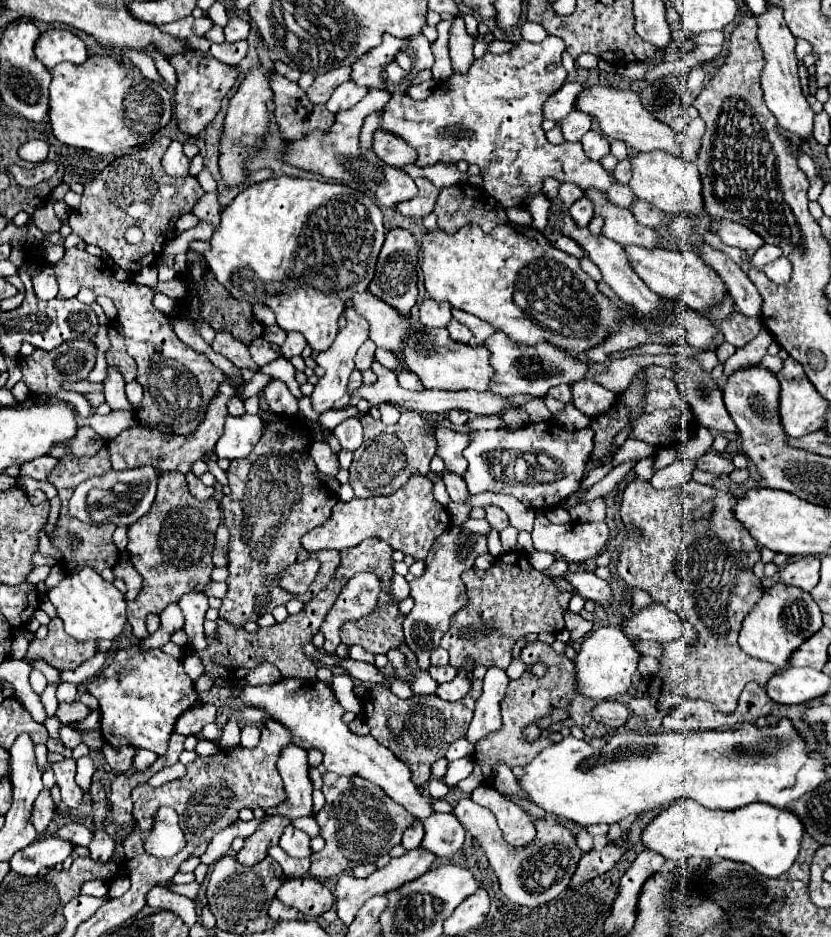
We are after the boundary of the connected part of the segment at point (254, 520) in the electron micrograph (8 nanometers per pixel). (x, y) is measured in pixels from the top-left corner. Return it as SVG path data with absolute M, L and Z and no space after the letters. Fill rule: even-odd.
M260 391L258 415L264 421L264 435L248 457L230 461L230 493L224 495L220 503L224 525L230 529L230 575L226 579L228 593L222 599L220 619L232 623L236 629L242 629L246 621L256 621L264 613L270 613L272 607L286 605L288 599L292 599L292 593L284 591L280 585L280 575L290 565L302 563L310 557L316 557L322 563L312 587L300 595L302 603L308 603L324 591L340 565L339 551L308 553L300 543L304 533L328 521L332 507L338 503L338 495L330 493L328 487L316 477L318 469L310 457L310 447L314 443L310 431L296 429L298 419L280 419L278 413L272 413L264 399L264 391ZM240 571L242 579L236 579Z

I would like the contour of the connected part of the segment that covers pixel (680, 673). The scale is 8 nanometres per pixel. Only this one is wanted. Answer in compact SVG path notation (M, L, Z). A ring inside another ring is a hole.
M638 477L628 483L622 495L622 507L620 507L622 521L628 527L628 531L632 527L642 529L642 535L632 537L630 533L626 533L624 547L616 565L618 575L628 583L628 587L644 589L652 597L652 601L666 605L670 611L680 615L682 621L692 623L698 631L698 641L692 647L684 645L682 641L662 643L664 657L660 659L658 673L648 685L646 697L632 699L628 703L634 715L642 715L648 719L646 729L652 731L660 729L666 711L670 711L670 707L676 707L686 699L706 699L718 705L720 711L732 713L736 709L738 697L746 683L754 681L766 687L768 679L776 673L776 667L748 657L738 645L738 633L742 629L742 623L748 617L748 613L754 609L754 605L760 601L762 583L752 573L752 567L760 561L760 545L748 531L744 535L744 525L734 515L736 501L738 497L732 495L730 491L722 491L712 485L702 485L696 481L688 481L674 489L654 489L650 481L642 481ZM706 501L712 501L714 509L710 515L698 517L696 509L700 509L700 505Z

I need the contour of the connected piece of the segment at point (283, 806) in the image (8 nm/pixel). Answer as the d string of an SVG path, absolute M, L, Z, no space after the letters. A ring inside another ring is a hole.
M286 747L280 755L280 775L284 779L286 799L270 807L268 815L284 815L288 819L312 817L312 781L308 779L308 755L302 747Z

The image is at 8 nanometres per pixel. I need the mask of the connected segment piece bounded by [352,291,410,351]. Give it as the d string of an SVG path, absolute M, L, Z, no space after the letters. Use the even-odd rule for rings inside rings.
M370 291L352 297L352 307L370 323L370 339L388 351L400 351L410 331L410 315L400 315L394 307L376 299Z

